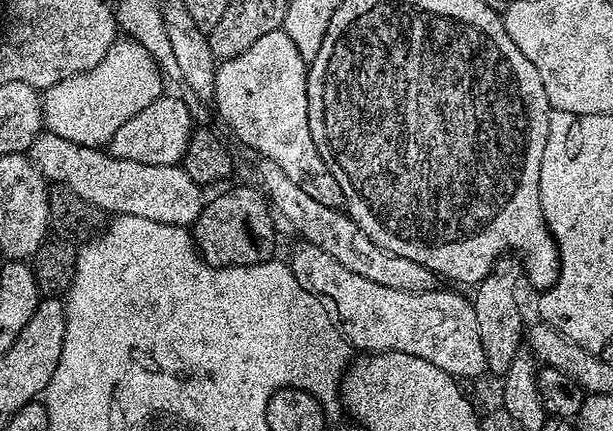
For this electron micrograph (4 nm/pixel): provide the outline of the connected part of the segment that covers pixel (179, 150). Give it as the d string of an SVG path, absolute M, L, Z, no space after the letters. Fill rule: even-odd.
M164 96L153 100L149 108L141 108L137 116L125 120L125 124L121 124L117 132L113 132L109 153L121 160L137 160L137 164L177 166L183 161L192 129L190 108L179 98Z

